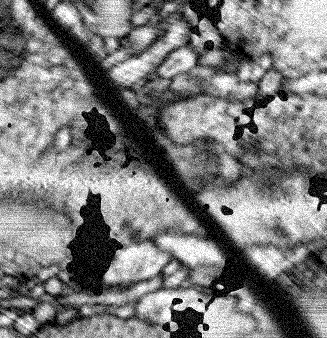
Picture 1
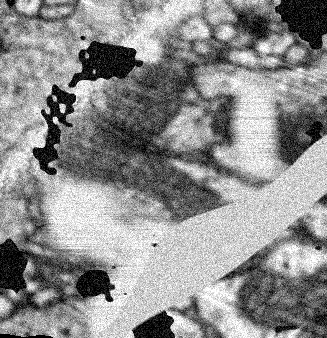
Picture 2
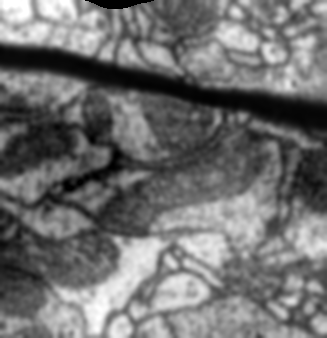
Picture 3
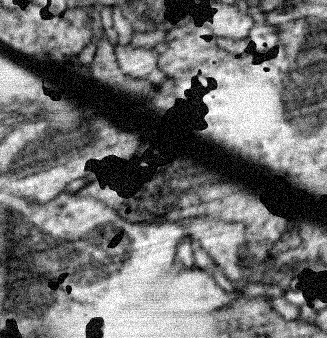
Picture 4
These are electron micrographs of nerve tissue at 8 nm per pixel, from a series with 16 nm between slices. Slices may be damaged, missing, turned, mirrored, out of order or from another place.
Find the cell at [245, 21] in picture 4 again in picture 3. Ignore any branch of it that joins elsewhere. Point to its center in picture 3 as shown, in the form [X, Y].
[235, 37]

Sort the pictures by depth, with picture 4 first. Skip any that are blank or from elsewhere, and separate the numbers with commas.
4, 3, 2, 1

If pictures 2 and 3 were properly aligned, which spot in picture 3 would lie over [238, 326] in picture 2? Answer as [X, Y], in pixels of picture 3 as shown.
[120, 283]

